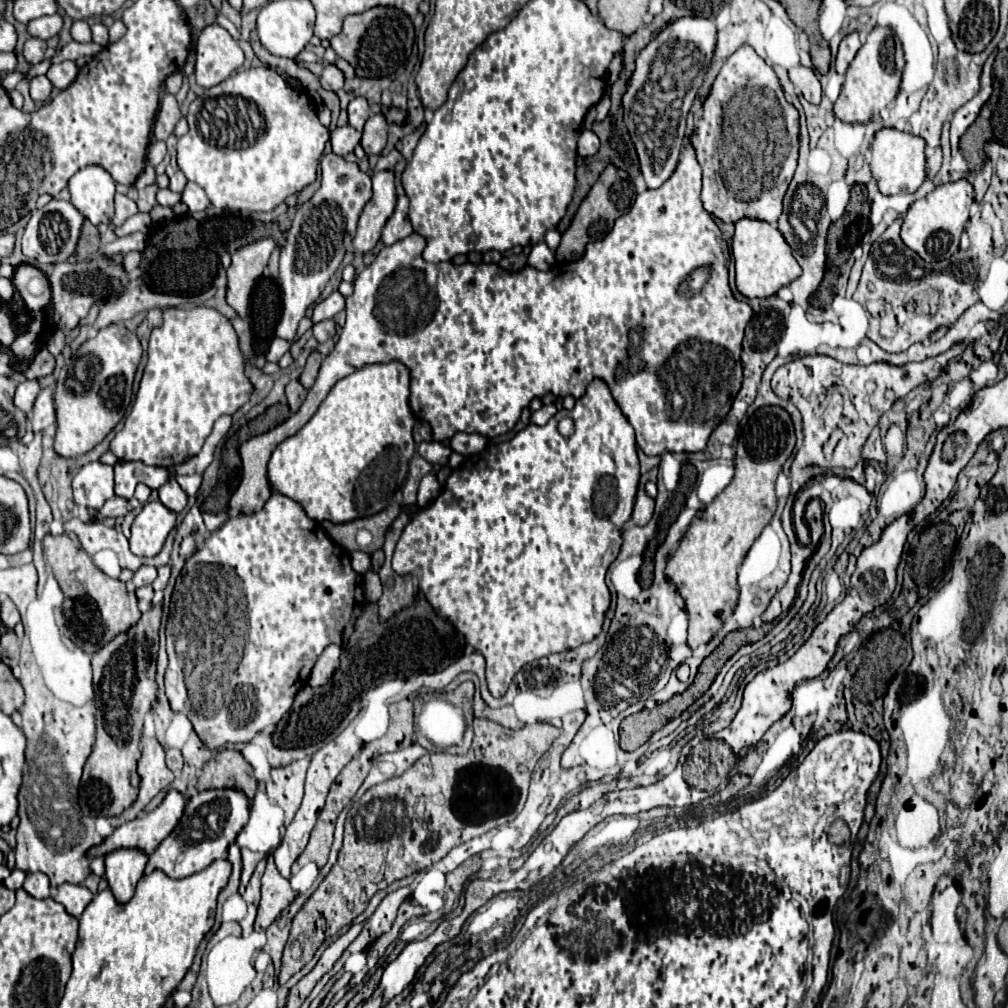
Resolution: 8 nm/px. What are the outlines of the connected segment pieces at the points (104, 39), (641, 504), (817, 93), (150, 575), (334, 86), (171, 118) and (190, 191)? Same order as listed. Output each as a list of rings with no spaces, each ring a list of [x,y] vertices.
[[[96,22],[96,24],[92,26],[92,40],[98,42],[98,44],[102,44],[102,46],[106,46],[106,44],[108,44],[108,28],[106,28],[104,24]]]
[[[640,490],[638,496],[636,496],[636,504],[634,504],[634,512],[632,512],[632,522],[636,526],[644,526],[652,518],[652,512],[654,512],[654,500],[644,490]]]
[[[796,66],[788,70],[792,84],[802,92],[802,96],[810,102],[810,104],[818,104],[820,96],[822,96],[822,88],[818,82],[818,76],[814,70],[804,68],[804,66]]]
[[[140,566],[138,572],[136,572],[134,578],[132,578],[132,584],[134,584],[136,588],[142,588],[142,586],[152,584],[154,580],[156,580],[156,568],[154,568],[154,566]]]
[[[326,64],[326,66],[324,66],[324,72],[322,72],[322,76],[320,76],[320,84],[322,84],[322,88],[326,88],[326,90],[338,92],[338,90],[344,86],[344,76],[342,76],[342,72],[340,72],[334,64]]]
[[[164,94],[160,98],[160,106],[158,106],[158,112],[156,112],[156,118],[154,118],[154,138],[156,140],[166,140],[172,132],[174,132],[174,126],[176,122],[180,120],[180,108],[178,108],[178,102],[172,94]]]
[[[188,182],[184,192],[182,192],[182,202],[188,204],[190,212],[198,212],[198,210],[204,210],[210,206],[210,200],[206,198],[206,192],[194,184],[194,182]]]

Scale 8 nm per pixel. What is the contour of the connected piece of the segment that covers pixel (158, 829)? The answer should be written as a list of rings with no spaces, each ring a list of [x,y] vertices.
[[[170,790],[156,810],[146,812],[146,814],[122,824],[120,828],[116,828],[116,832],[112,836],[108,836],[100,846],[92,848],[92,856],[108,854],[116,848],[140,848],[146,854],[152,854],[156,850],[156,846],[180,822],[186,802],[188,802],[186,794],[182,794],[178,790]]]

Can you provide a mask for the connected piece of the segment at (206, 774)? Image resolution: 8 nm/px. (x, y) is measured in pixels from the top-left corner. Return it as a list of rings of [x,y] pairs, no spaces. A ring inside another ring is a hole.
[[[220,750],[208,764],[204,766],[196,788],[210,790],[210,788],[238,788],[246,792],[248,798],[256,794],[256,778],[252,766],[244,760],[238,750]]]

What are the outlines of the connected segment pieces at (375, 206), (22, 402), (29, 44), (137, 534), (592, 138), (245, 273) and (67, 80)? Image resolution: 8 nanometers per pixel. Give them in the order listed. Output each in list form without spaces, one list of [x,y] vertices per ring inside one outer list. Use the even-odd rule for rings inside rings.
[[[388,170],[374,172],[372,174],[372,190],[374,196],[370,202],[364,206],[364,212],[358,222],[358,232],[352,240],[354,254],[364,254],[370,252],[376,242],[380,240],[382,228],[386,220],[392,216],[394,206],[396,206],[396,188],[394,188],[394,176]]]
[[[26,380],[26,382],[18,384],[18,388],[16,388],[16,396],[14,396],[14,404],[16,404],[16,408],[20,408],[20,410],[28,416],[28,412],[32,412],[32,404],[34,404],[38,392],[40,392],[38,380],[32,380],[32,382]]]
[[[28,38],[24,44],[24,58],[28,64],[40,64],[44,60],[44,50],[46,50],[46,42],[38,40],[38,38]]]
[[[148,502],[144,504],[142,512],[134,518],[132,536],[130,536],[130,550],[136,556],[156,556],[170,530],[176,526],[176,514],[168,510],[162,502]]]
[[[584,130],[584,132],[580,134],[580,140],[578,140],[578,154],[580,154],[582,158],[594,156],[594,154],[598,152],[598,148],[600,148],[598,136],[596,136],[592,130]]]
[[[264,238],[232,254],[232,266],[228,270],[228,304],[238,312],[240,318],[246,318],[248,314],[248,300],[254,278],[262,276],[274,246],[274,238]]]
[[[64,61],[59,64],[54,64],[50,68],[50,72],[46,74],[52,85],[60,90],[63,90],[70,86],[74,80],[76,80],[76,74],[78,74],[78,68],[72,61]]]

